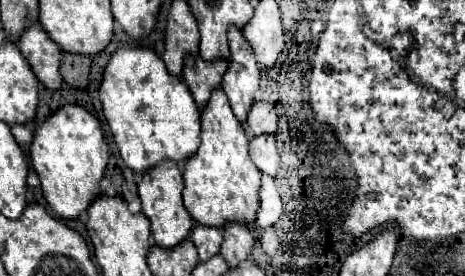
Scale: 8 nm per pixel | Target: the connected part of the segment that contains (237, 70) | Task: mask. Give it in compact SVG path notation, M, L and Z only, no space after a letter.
M234 24L228 28L228 46L230 46L230 64L222 78L222 88L230 100L230 106L240 122L246 120L246 112L254 102L254 92L260 82L260 68L250 48L248 40L242 36Z

